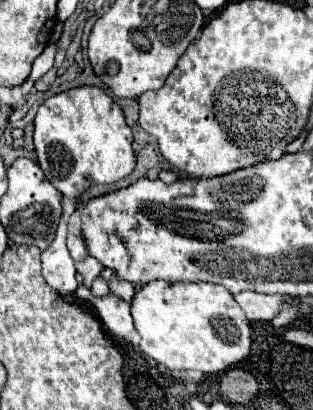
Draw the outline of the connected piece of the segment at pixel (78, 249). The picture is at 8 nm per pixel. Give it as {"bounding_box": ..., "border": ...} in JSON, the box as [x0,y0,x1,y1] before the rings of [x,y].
{"bounding_box":[66,234,88,262],"border":[[[69,234],[67,236],[66,245],[70,252],[70,256],[72,256],[72,260],[76,260],[76,262],[78,262],[78,260],[82,260],[84,256],[88,256],[86,246],[84,246],[84,242],[82,242],[82,238],[80,238],[80,236]]]}

